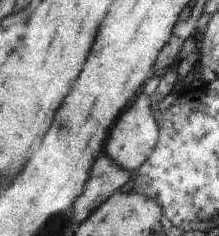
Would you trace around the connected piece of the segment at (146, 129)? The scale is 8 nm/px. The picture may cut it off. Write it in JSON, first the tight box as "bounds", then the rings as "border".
{"bounds":[108,97,161,175],"border":[[[142,97],[140,101],[136,101],[136,105],[132,105],[128,109],[128,113],[123,113],[114,129],[114,135],[108,143],[108,153],[110,157],[122,166],[123,169],[128,169],[133,175],[136,175],[138,170],[151,159],[151,155],[156,148],[159,147],[161,132],[159,119],[156,113],[152,113],[152,105],[148,97]]]}

